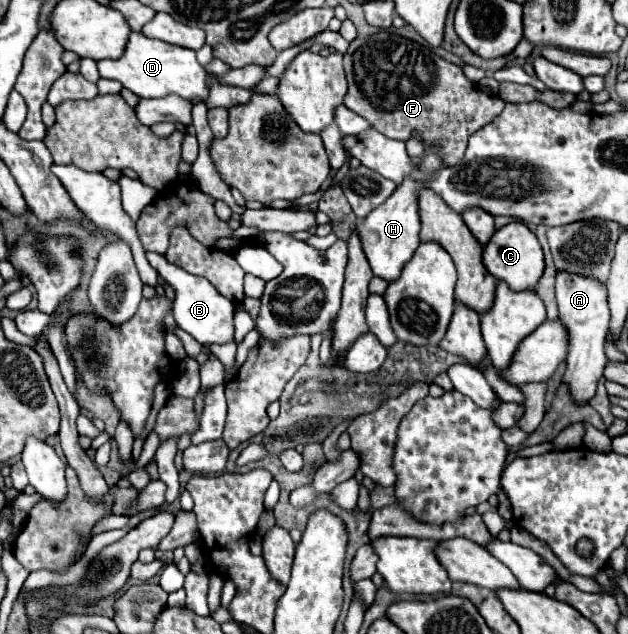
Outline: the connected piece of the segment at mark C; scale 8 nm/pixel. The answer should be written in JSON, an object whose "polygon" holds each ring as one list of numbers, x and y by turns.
{"polygon":[[508,223,498,229,484,247,482,261,496,281,506,281,512,291,534,291,544,273,544,253,536,235,524,223]]}

